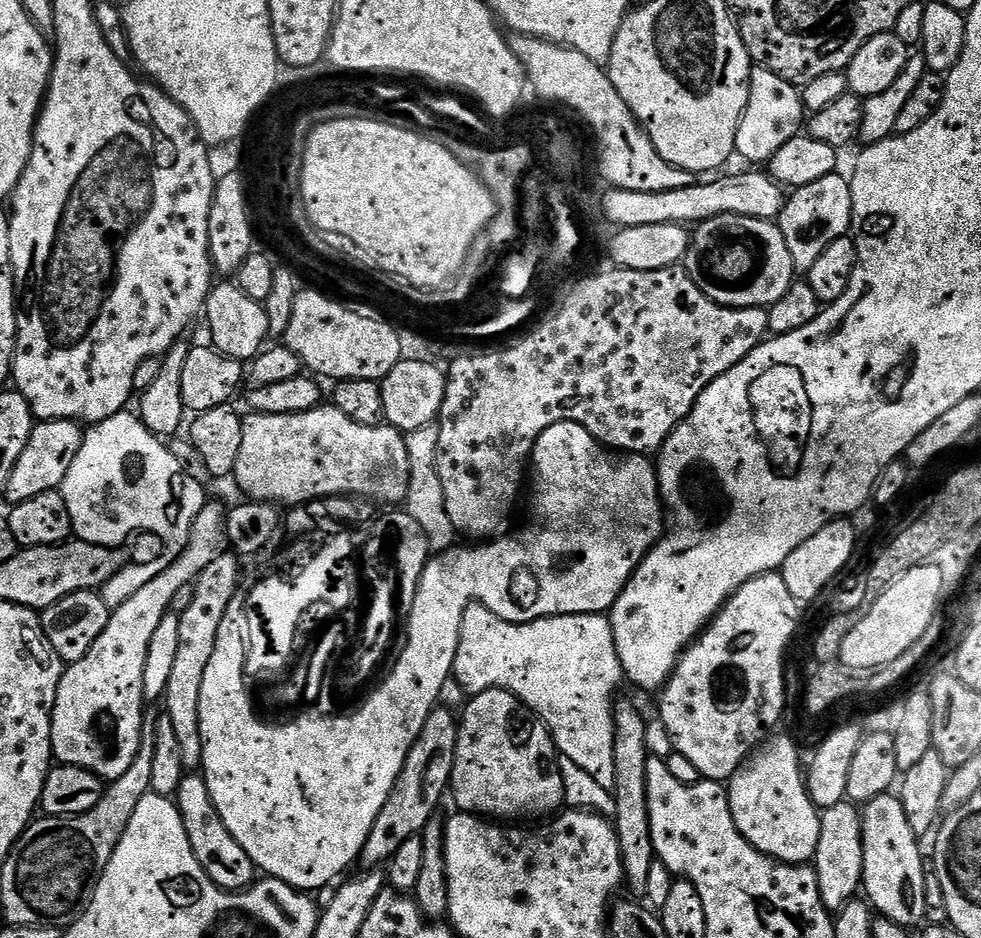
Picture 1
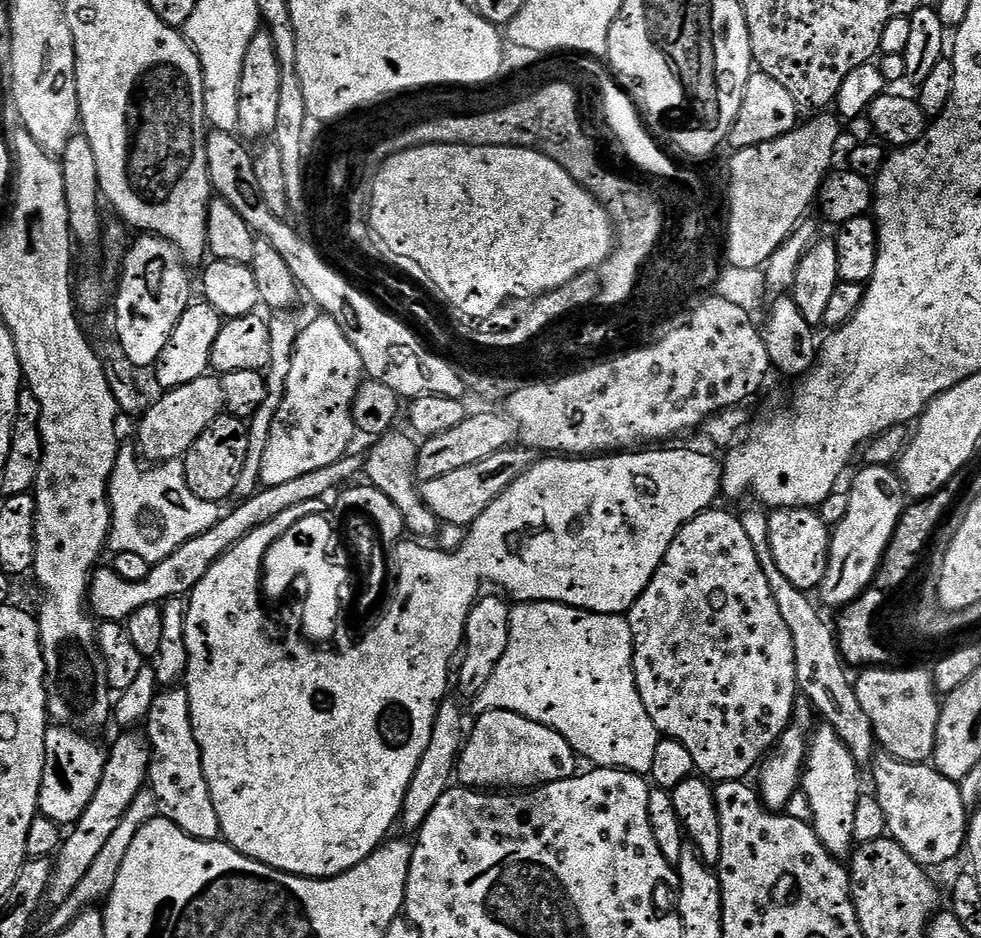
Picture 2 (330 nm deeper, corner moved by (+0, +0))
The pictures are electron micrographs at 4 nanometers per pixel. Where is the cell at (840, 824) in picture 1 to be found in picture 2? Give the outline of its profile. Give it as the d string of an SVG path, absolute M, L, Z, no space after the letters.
M760 506L750 508L741 513L743 529L750 537L751 545L762 566L763 574L770 583L771 593L778 602L782 618L785 619L787 629L790 630L795 650L795 672L797 689L803 697L815 708L815 711L824 716L823 720L835 730L846 746L854 755L854 760L861 768L873 765L878 748L876 735L873 734L873 723L867 717L861 703L858 702L855 685L840 658L840 651L836 644L833 627L820 616L817 605L807 593L797 590L792 582L787 581L774 562L773 551L769 540L769 513Z

